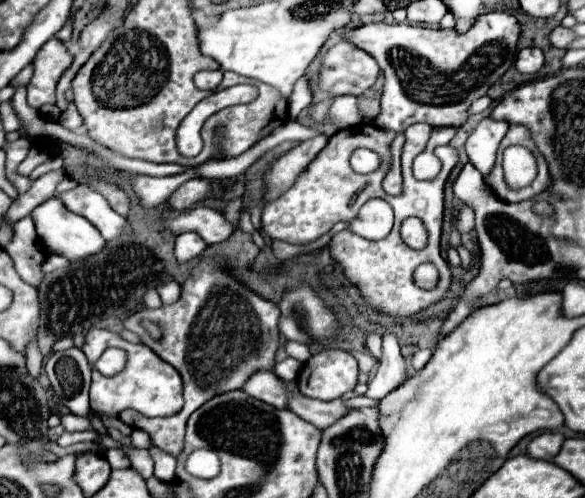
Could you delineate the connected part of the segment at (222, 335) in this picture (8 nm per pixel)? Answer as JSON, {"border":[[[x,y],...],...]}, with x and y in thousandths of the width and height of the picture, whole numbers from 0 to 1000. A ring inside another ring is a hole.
{"border":[[[373,522],[338,530],[311,574],[311,594],[301,610],[270,622],[239,622],[215,639],[212,655],[239,671],[243,687],[256,695],[280,727],[297,735],[315,767],[315,819],[284,839],[250,839],[229,823],[212,823],[202,839],[226,859],[250,863],[263,896],[304,916],[315,900],[315,863],[325,831],[373,791],[414,783],[427,755],[441,743],[468,747],[468,715],[479,691],[479,622],[407,570]],[[243,643],[256,643],[277,659],[277,679],[263,683],[246,659]]]}

